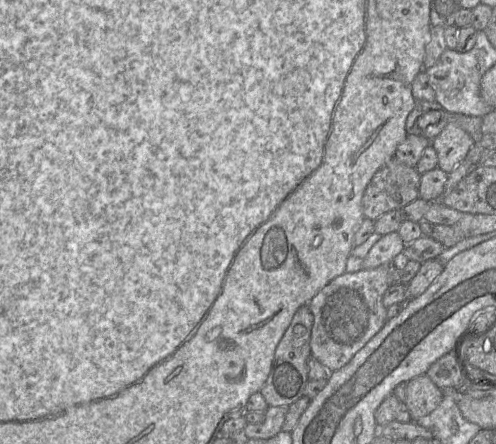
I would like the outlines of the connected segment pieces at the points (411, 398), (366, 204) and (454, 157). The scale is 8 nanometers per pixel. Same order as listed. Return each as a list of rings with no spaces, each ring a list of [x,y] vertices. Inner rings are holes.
[[[426,374],[419,375],[406,383],[405,404],[409,409],[411,421],[435,410],[443,399],[443,391]]]
[[[394,157],[379,169],[362,198],[365,218],[375,221],[381,215],[401,210],[419,198],[421,174]]]
[[[449,121],[431,141],[438,156],[438,168],[451,173],[467,156],[478,137],[473,137],[455,122]]]

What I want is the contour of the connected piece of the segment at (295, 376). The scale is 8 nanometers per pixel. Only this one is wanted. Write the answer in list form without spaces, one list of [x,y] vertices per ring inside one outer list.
[[[308,305],[301,306],[294,314],[288,328],[278,343],[269,376],[260,393],[268,406],[290,406],[304,396],[304,389],[309,381],[308,359],[311,357],[310,337],[313,315]]]

